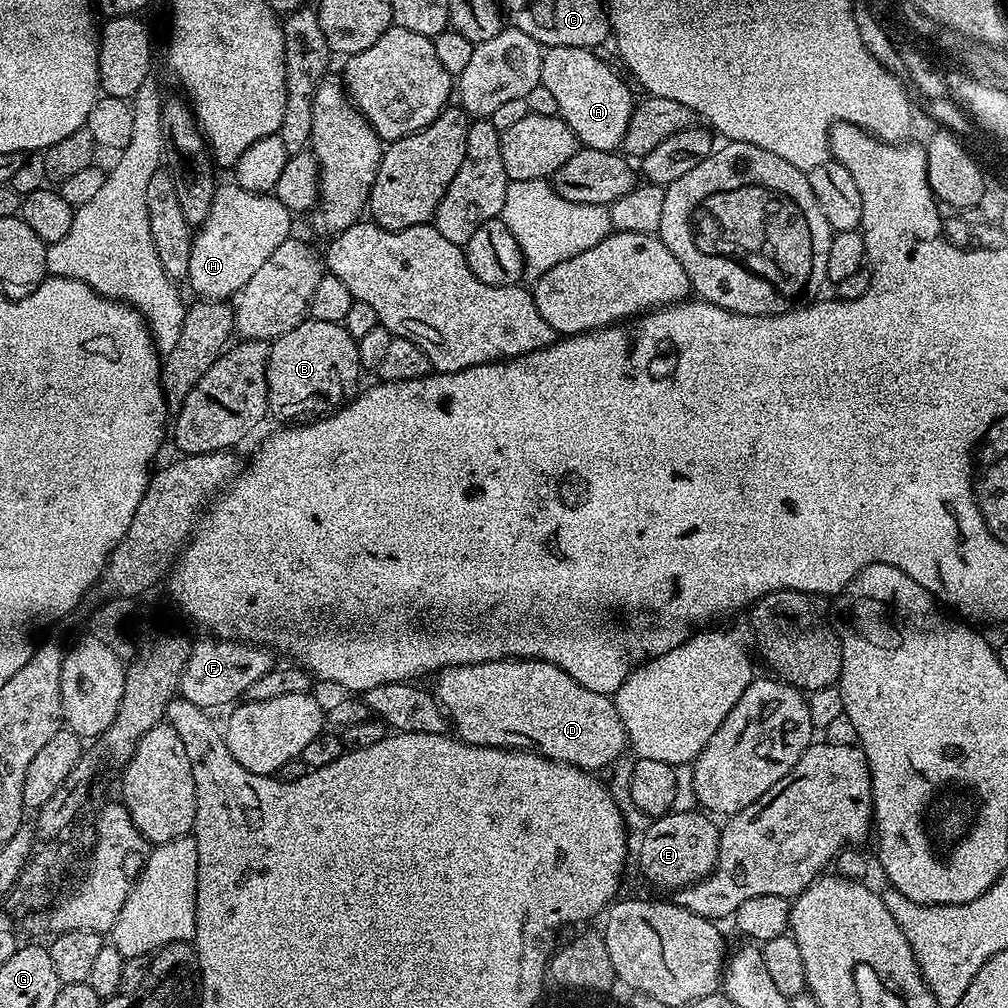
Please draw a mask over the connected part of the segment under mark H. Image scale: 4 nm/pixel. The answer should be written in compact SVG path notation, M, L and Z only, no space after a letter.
M228 182L225 188L224 185L217 187L210 206L210 214L206 222L195 229L192 237L187 287L192 287L200 300L228 300L235 297L257 273L262 262L293 235L292 220L294 220L293 213L288 212L286 206L282 206L282 202L278 202L274 194L242 190L234 182Z

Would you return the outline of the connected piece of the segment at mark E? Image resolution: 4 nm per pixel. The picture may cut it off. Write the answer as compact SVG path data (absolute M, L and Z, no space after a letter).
M673 810L664 816L655 817L643 829L640 840L640 868L652 884L660 888L679 890L688 888L700 880L706 880L716 869L720 828L711 815L703 811L680 812Z

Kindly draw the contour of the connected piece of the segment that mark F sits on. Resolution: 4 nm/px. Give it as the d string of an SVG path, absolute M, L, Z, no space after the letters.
M204 638L208 640L195 641L192 644L190 658L184 663L179 699L192 702L194 706L205 710L220 708L223 704L232 706L237 703L266 674L273 668L273 653L263 646L257 646L243 640L222 640L219 638Z

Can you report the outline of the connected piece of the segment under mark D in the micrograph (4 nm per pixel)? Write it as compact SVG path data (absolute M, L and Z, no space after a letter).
M517 658L441 668L434 680L436 700L454 725L455 735L467 744L536 752L590 773L615 765L626 752L624 743L630 734L622 726L615 699L586 690L545 660Z

